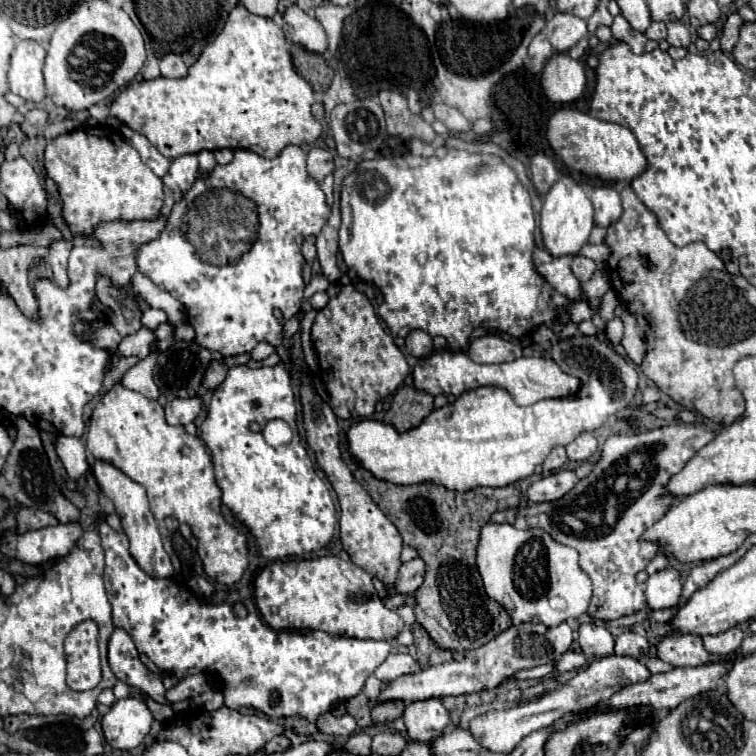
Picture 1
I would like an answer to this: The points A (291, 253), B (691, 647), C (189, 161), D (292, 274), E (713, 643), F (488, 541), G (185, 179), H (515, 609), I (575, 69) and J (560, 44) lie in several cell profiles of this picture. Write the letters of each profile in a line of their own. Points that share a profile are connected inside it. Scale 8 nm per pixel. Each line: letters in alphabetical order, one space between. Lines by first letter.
A D
B
C G
E
F H
I
J

